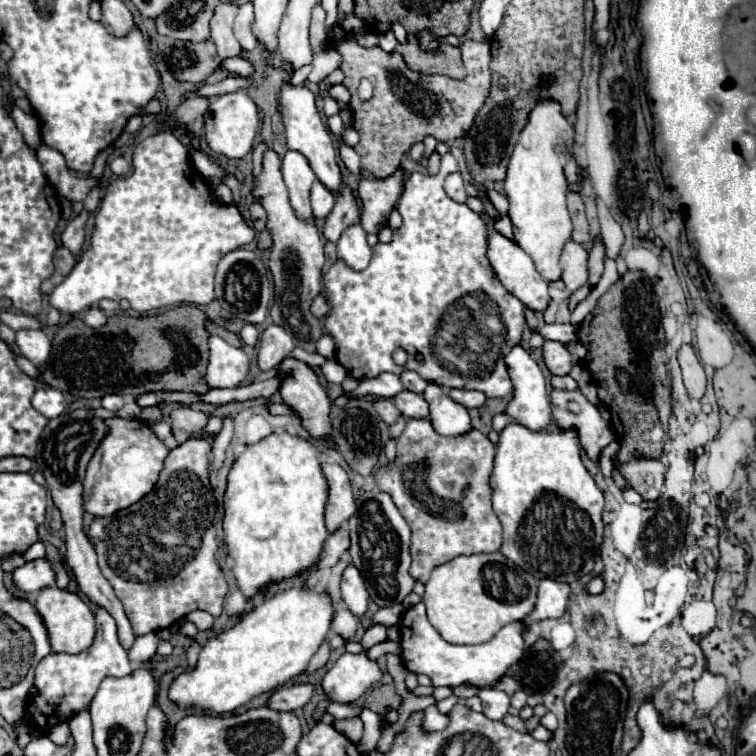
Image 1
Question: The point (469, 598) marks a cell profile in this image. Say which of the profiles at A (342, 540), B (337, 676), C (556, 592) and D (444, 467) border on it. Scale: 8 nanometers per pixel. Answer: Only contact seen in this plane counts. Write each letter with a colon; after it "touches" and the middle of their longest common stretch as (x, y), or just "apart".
A: apart
B: apart
C: touches (535, 601)
D: touches (457, 556)

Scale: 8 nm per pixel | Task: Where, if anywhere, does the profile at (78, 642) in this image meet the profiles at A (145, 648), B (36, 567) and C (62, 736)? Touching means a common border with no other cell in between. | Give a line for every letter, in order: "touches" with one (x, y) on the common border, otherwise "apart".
A: apart
B: touches (45, 586)
C: apart

